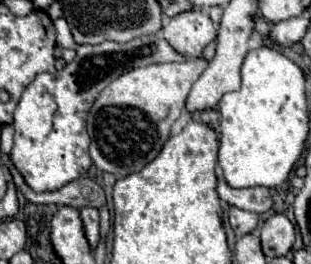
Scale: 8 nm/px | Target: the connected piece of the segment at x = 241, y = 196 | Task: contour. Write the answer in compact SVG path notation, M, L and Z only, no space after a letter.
M219 180L217 194L229 206L235 206L235 208L241 208L241 210L249 210L249 212L255 212L255 214L269 212L271 204L273 204L269 188L263 188L263 186L235 190L235 188L229 188L229 184L225 180Z

